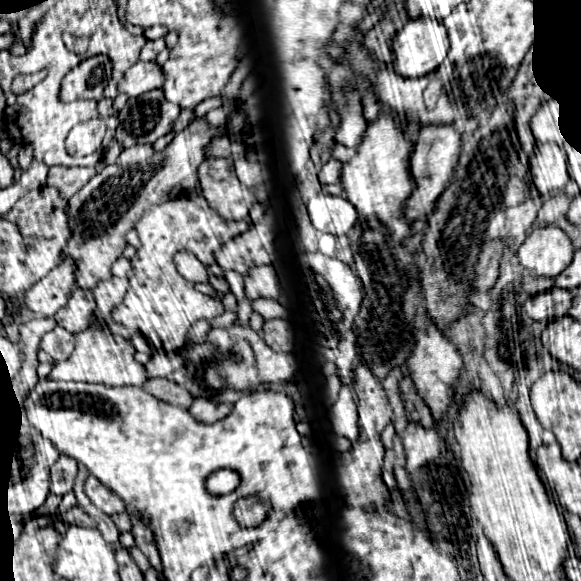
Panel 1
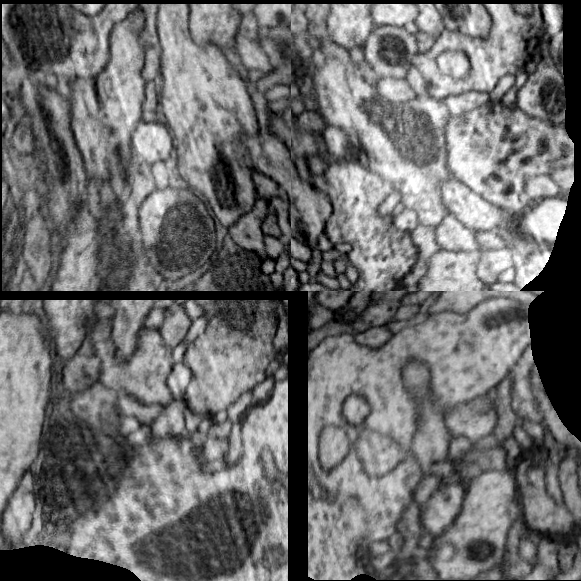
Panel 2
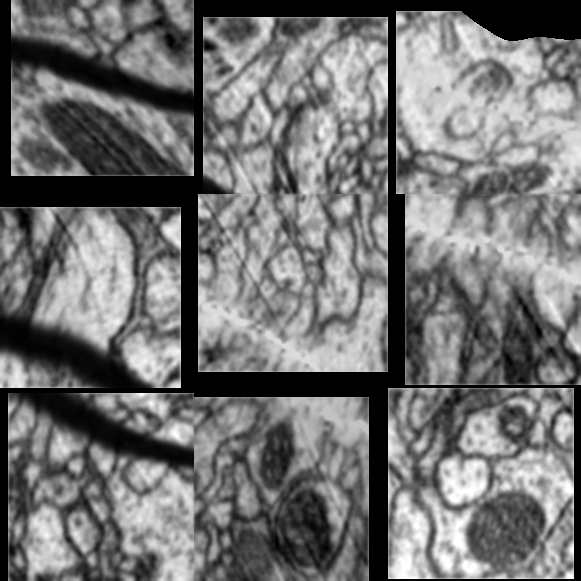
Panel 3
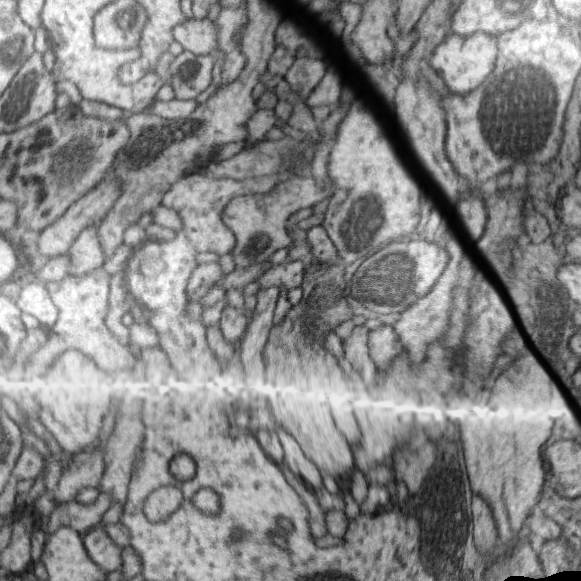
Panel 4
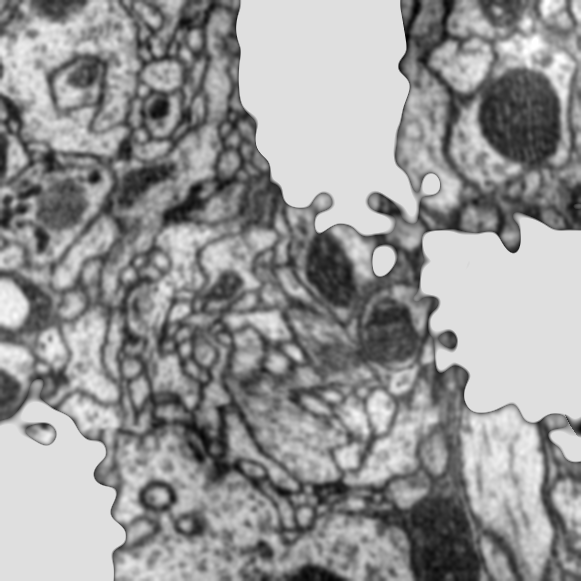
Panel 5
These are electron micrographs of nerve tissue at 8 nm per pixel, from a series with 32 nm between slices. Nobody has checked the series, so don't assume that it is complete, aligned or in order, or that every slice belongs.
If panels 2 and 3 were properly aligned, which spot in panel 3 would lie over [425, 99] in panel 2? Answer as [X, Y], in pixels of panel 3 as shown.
[484, 164]

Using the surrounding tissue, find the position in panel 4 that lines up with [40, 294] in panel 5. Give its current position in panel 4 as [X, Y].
[28, 252]

